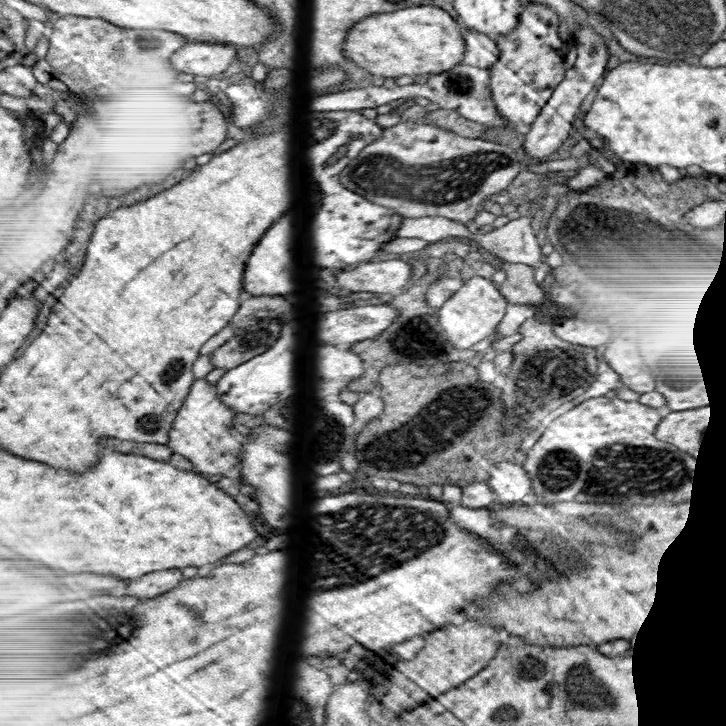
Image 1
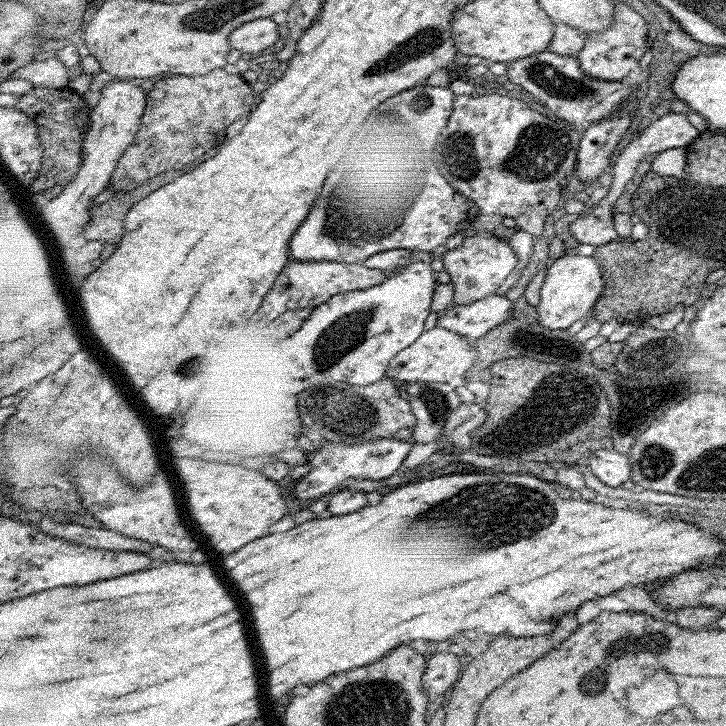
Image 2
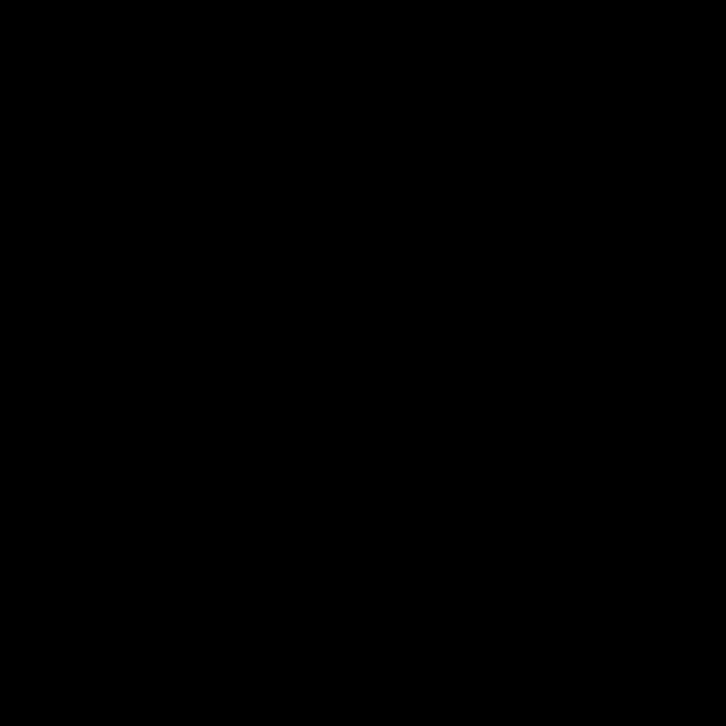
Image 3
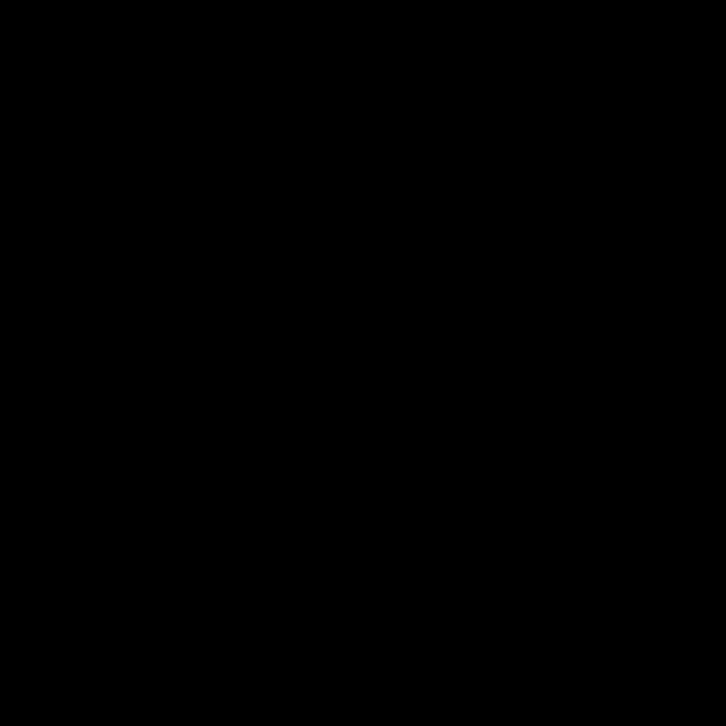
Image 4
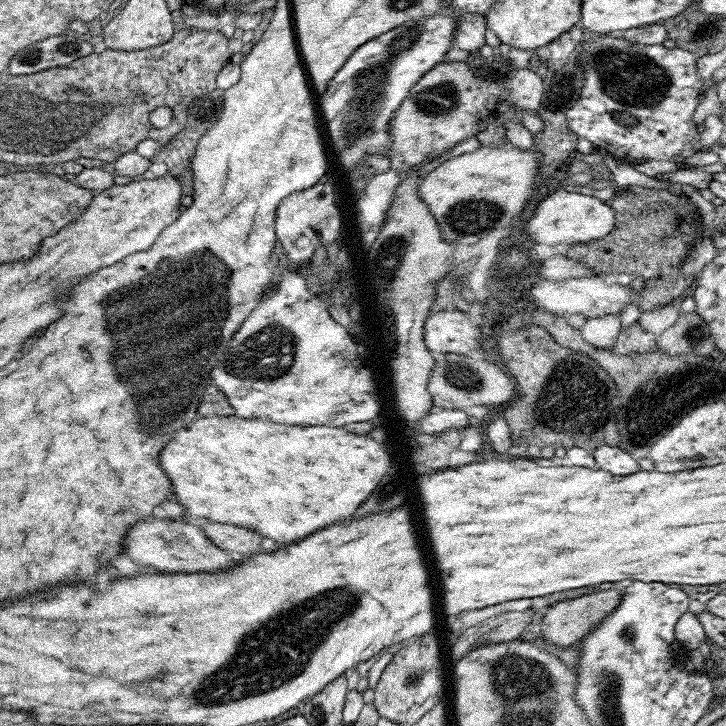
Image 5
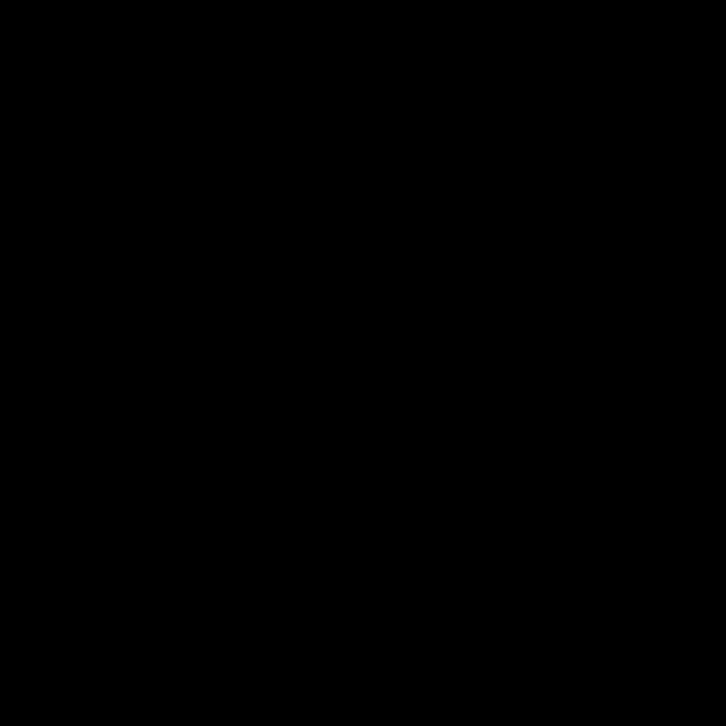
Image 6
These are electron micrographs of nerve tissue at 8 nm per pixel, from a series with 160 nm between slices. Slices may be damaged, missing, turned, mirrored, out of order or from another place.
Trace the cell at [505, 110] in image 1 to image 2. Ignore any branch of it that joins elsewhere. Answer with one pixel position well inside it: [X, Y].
[609, 55]

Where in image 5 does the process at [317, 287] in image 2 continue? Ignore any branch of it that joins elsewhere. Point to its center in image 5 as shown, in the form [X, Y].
[309, 218]

